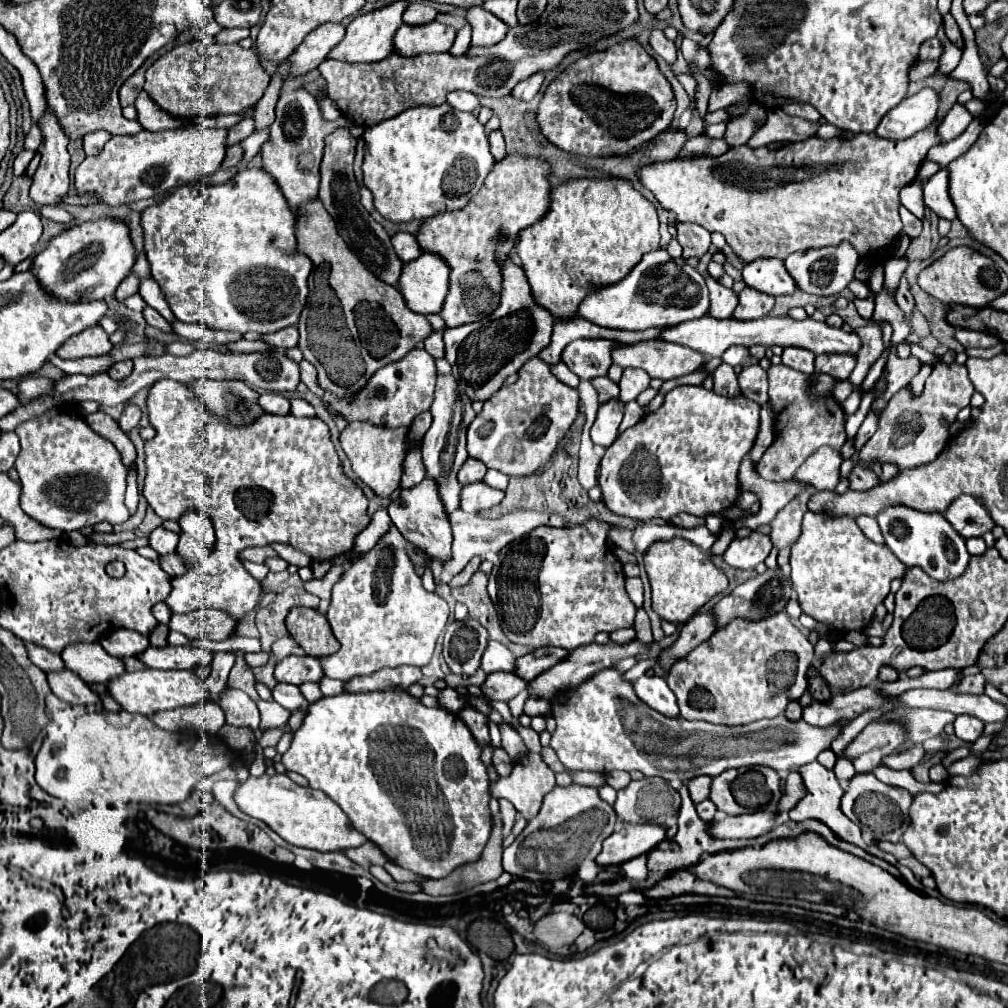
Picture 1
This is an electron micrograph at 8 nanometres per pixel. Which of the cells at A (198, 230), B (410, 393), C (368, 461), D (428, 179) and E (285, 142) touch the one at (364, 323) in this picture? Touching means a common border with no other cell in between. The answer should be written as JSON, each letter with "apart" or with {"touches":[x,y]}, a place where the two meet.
{"A":{"touches":[311,262]},"B":{"touches":[369,378]},"C":"apart","D":"apart","E":{"touches":[306,202]}}

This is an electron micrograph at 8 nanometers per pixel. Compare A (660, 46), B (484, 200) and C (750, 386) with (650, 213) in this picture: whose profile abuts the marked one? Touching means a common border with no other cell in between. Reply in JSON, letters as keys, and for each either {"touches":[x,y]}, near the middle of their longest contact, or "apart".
{"A":"apart","B":{"touches":[534,222]},"C":"apart"}

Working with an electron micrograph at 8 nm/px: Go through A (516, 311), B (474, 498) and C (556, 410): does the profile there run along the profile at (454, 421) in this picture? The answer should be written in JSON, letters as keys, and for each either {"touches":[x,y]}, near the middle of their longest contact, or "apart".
{"A":{"touches":[456,381]},"B":{"touches":[458,496]},"C":{"touches":[466,436]}}

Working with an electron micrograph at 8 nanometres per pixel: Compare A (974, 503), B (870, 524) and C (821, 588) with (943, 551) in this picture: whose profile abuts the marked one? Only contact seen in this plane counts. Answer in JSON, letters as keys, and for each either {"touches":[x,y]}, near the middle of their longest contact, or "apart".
{"A":{"touches":[953,527]},"B":{"touches":[880,530]},"C":{"touches":[895,555]}}

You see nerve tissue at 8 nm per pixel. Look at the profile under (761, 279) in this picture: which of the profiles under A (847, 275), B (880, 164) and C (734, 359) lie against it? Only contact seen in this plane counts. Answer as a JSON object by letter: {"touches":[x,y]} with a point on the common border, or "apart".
{"A":{"touches":[791,274]},"B":{"touches":[765,257]},"C":"apart"}

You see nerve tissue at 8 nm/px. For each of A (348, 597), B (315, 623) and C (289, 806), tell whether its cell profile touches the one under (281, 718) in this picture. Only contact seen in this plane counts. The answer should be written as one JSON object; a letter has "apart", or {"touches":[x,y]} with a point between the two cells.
{"A":"apart","B":"apart","C":"apart"}

